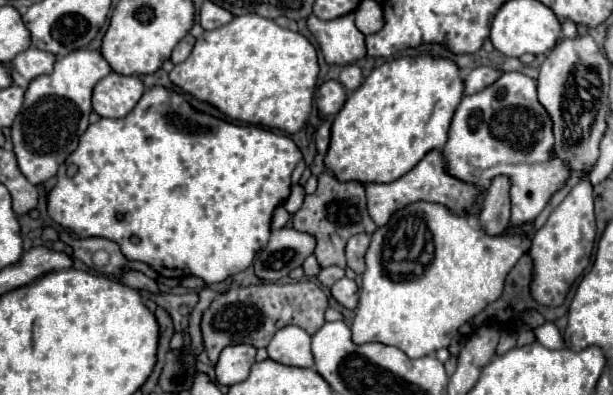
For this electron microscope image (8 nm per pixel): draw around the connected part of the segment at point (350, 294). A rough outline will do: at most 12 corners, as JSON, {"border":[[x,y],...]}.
{"border":[[344,277],[330,291],[340,305],[356,309],[358,285]]}

